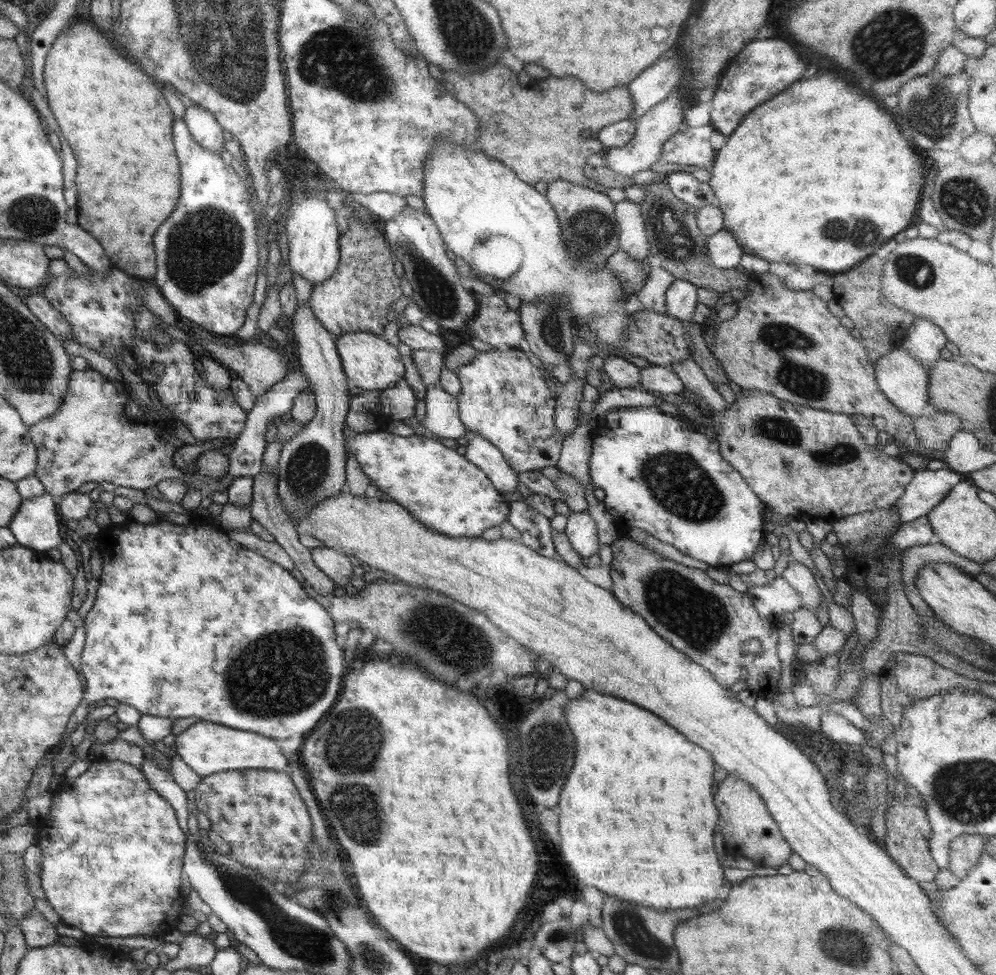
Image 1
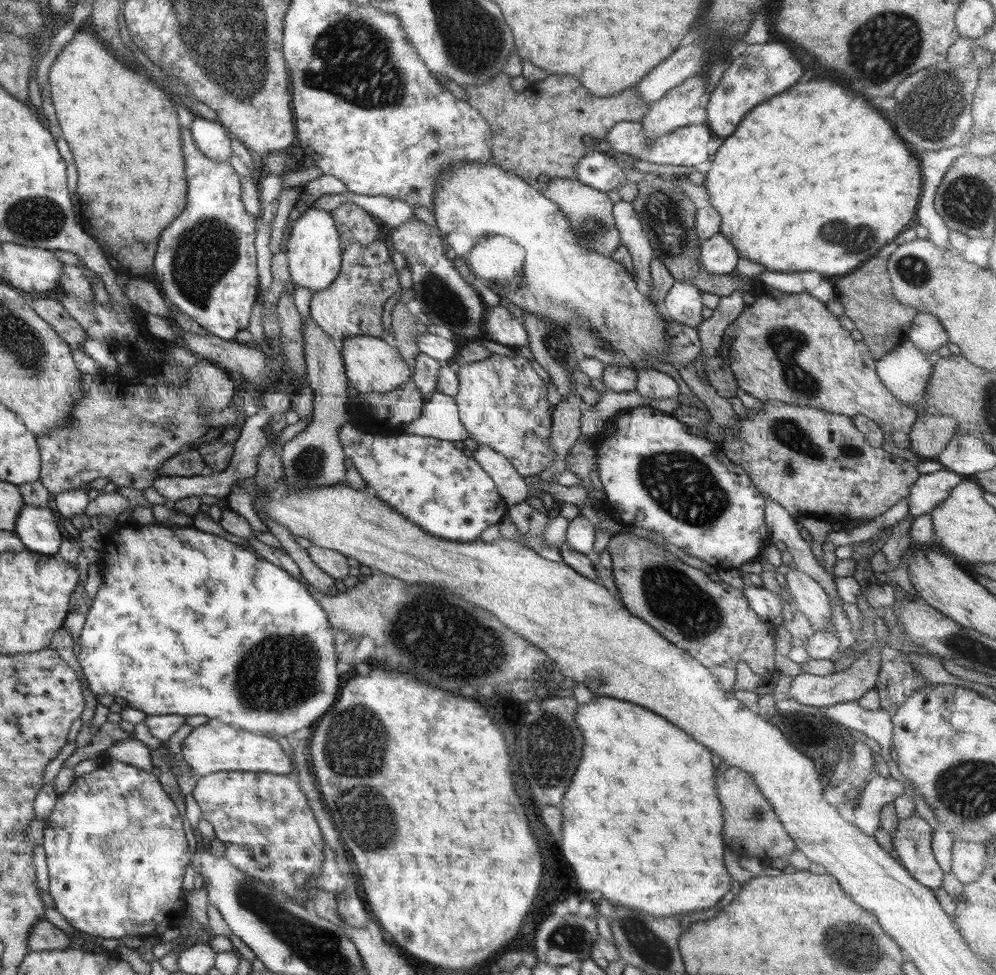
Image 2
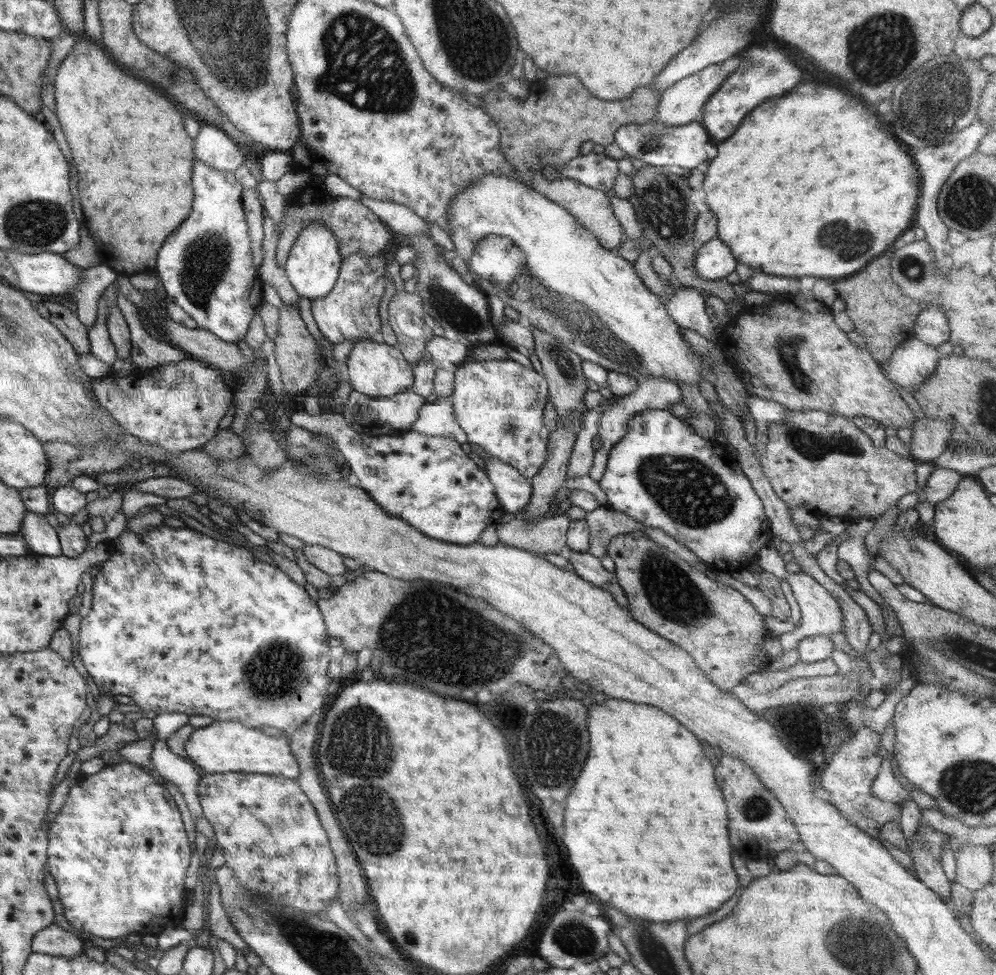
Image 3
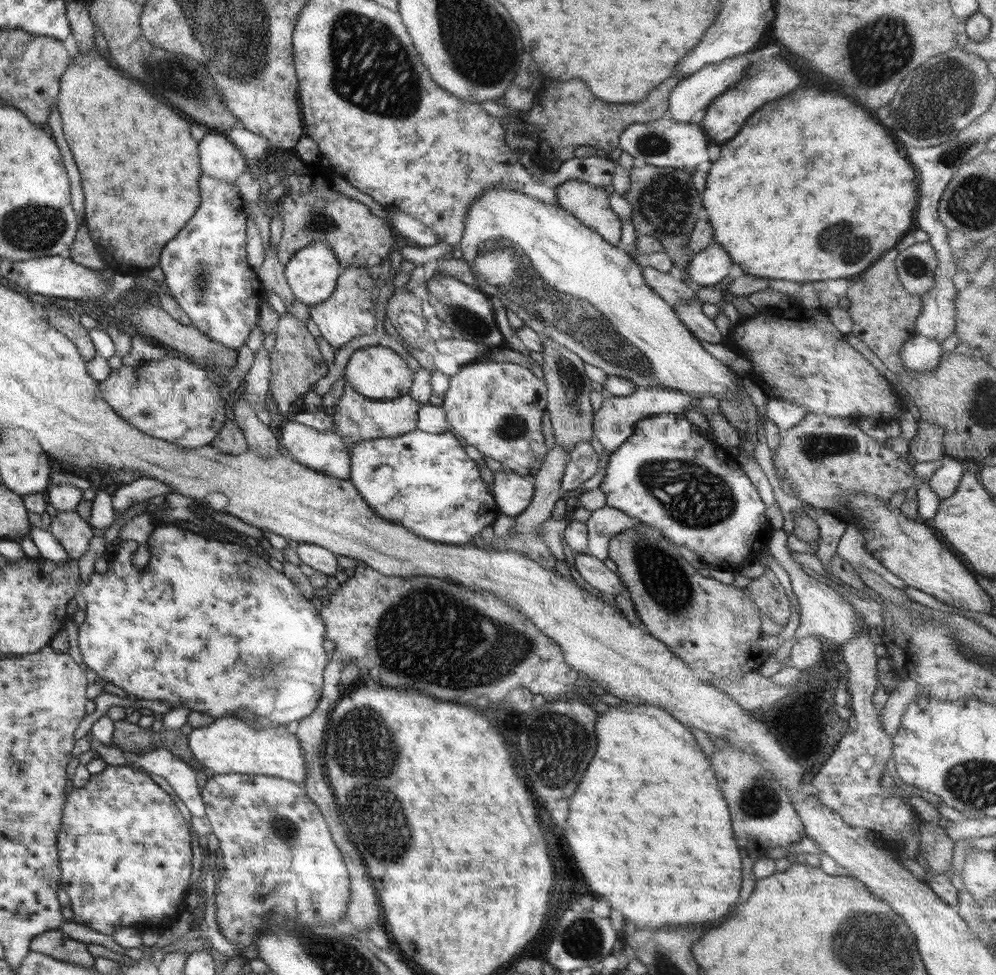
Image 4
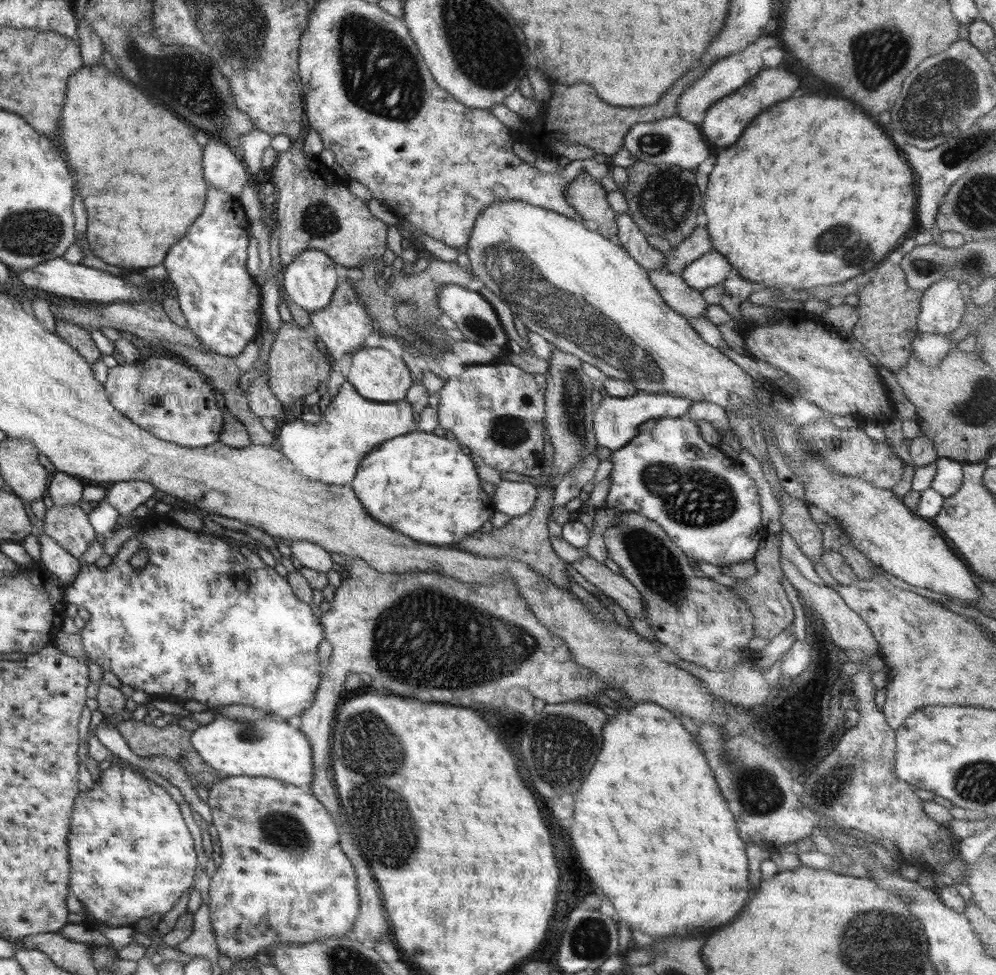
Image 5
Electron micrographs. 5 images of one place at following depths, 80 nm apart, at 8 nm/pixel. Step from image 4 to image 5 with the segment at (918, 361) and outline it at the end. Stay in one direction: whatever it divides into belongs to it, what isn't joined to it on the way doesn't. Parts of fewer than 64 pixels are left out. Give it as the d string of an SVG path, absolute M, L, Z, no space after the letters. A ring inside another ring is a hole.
M918 333L911 342L911 355L919 358L924 365L938 365L952 349L949 334Z

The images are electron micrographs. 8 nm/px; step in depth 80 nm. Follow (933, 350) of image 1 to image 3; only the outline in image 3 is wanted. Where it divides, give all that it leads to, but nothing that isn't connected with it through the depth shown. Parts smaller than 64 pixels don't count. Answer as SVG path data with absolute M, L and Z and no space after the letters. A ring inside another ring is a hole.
M929 306L919 312L913 326L913 336L924 344L939 347L948 342L951 330L941 306Z

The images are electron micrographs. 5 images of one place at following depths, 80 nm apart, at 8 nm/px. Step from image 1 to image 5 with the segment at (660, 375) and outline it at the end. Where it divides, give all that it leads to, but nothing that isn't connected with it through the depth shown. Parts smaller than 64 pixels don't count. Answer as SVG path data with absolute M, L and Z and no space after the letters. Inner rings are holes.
M637 391L634 396L626 398L608 395L602 399L598 408L593 409L593 429L596 442L600 446L606 446L611 451L624 448L636 436L638 429L644 423L652 419L678 418L688 415L692 403L691 400L666 393L650 394Z

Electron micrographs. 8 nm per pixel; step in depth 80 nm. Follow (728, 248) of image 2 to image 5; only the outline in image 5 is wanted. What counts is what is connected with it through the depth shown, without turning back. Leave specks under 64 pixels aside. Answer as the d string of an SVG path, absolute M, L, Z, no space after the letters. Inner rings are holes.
M713 248L685 266L681 277L688 286L700 292L703 292L705 288L713 291L717 284L725 280L732 268L728 259Z

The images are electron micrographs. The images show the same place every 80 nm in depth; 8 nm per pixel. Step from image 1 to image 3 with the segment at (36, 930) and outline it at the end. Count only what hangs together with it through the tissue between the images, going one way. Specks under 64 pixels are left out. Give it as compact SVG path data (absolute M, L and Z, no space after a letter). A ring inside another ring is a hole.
M49 924L36 934L31 948L37 953L48 953L52 956L77 957L86 953L84 940L77 935L62 929L57 924Z

